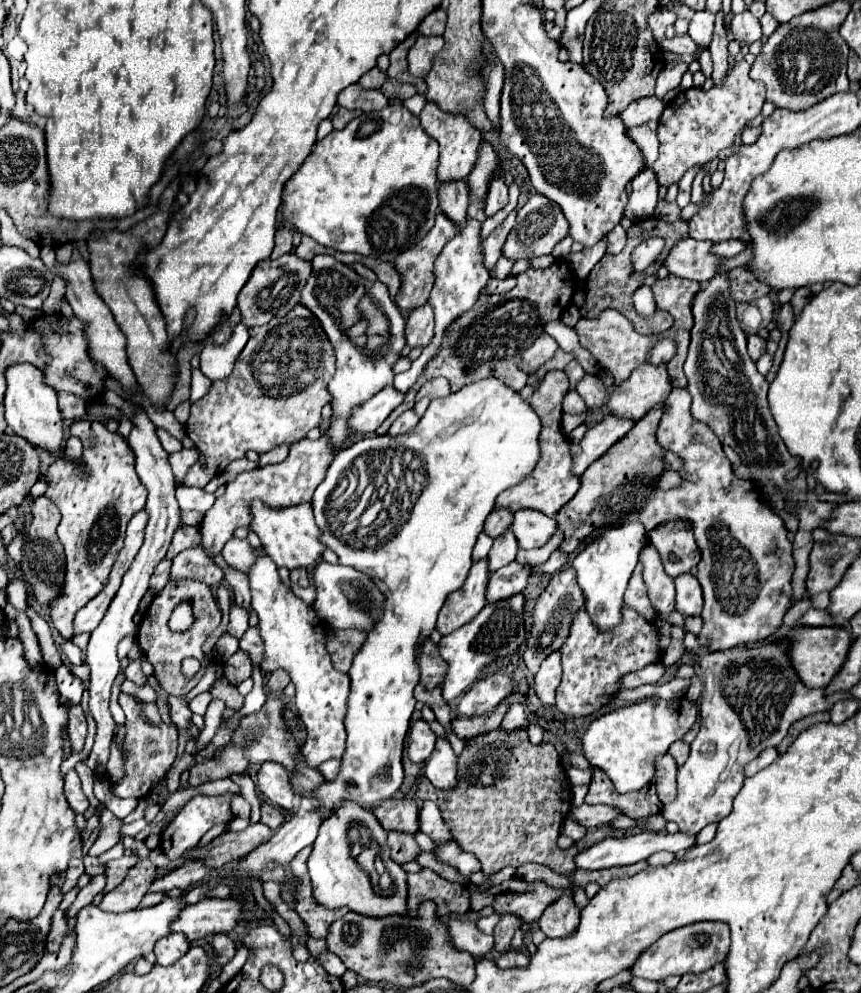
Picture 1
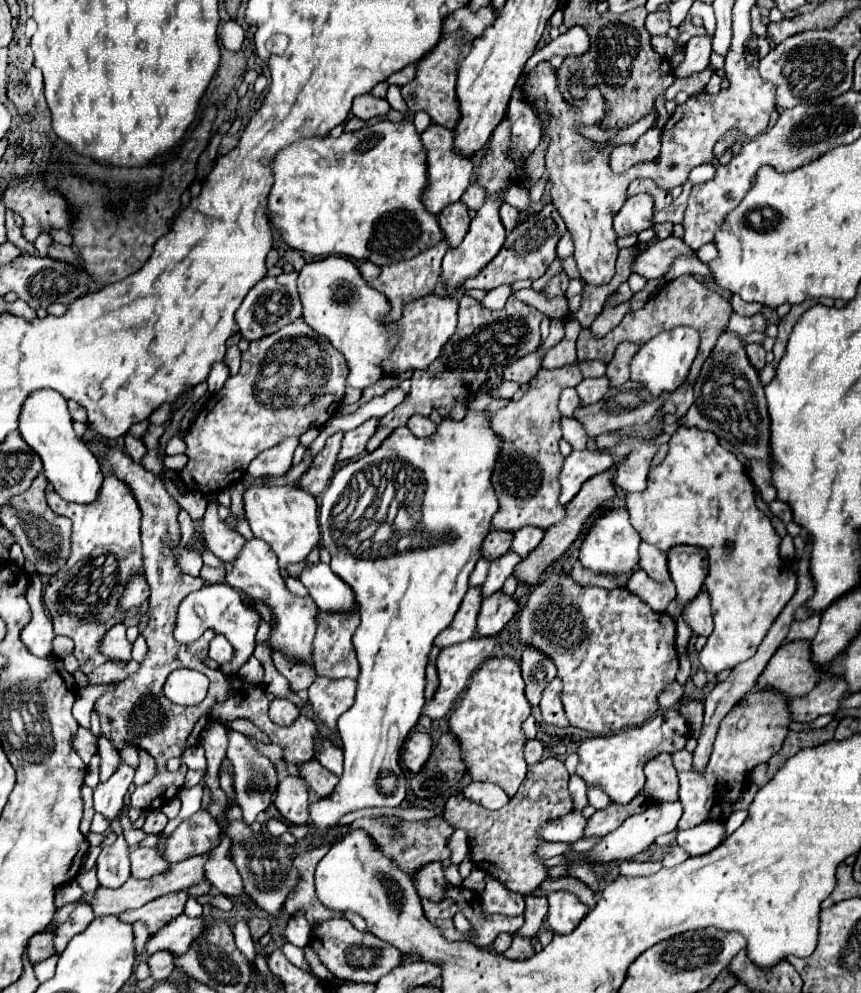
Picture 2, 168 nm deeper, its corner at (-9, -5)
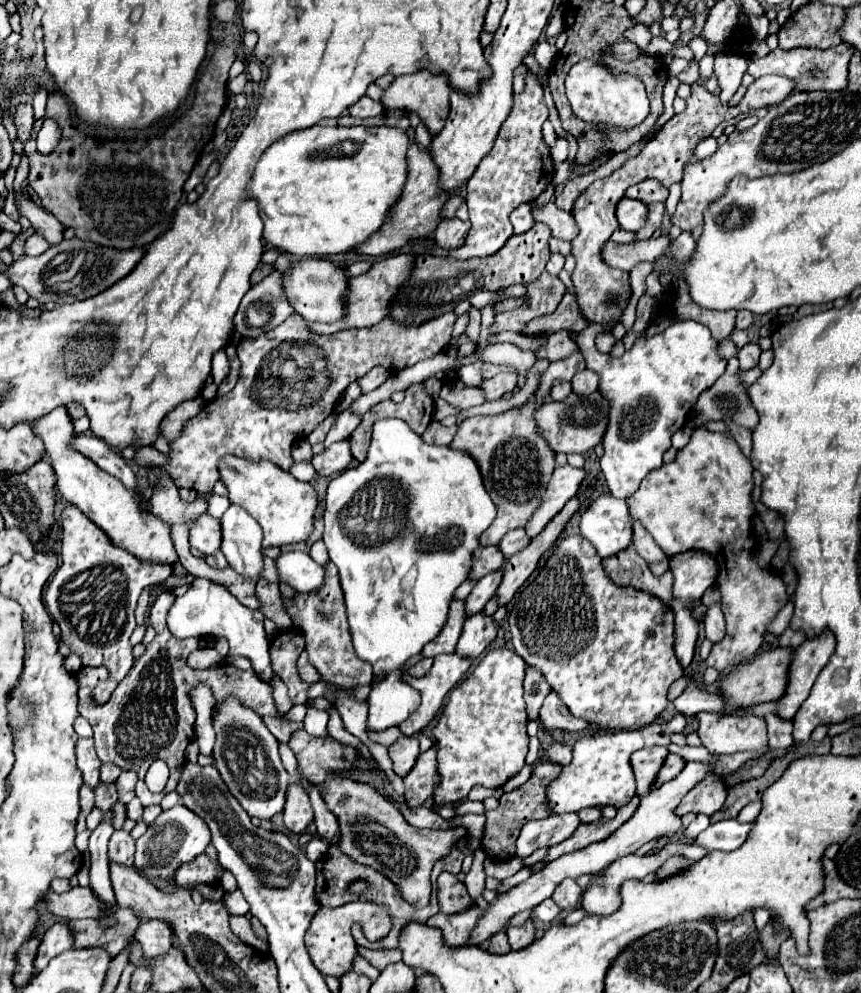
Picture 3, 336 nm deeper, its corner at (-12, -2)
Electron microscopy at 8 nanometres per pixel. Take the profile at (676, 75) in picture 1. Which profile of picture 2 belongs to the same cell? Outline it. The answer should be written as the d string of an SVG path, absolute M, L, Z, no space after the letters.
M707 33L703 37L693 37L685 47L685 61L679 67L675 67L675 77L683 79L695 71L707 69L709 55L711 55L711 35Z

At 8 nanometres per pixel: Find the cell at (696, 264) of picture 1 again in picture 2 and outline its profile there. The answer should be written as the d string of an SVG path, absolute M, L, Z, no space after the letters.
M671 235L667 239L657 239L655 243L651 243L639 251L639 255L635 257L635 263L633 263L633 273L641 275L645 279L663 277L677 255L689 255L689 253L693 253L693 251L683 243L683 239L679 239L675 235Z

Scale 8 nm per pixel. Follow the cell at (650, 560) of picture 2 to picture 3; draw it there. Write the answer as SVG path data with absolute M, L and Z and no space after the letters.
M634 522L632 544L634 544L636 552L638 552L648 564L654 564L654 562L662 562L662 560L666 560L664 550L654 542L654 538L652 538L652 536L642 528L642 524L638 524L638 522Z

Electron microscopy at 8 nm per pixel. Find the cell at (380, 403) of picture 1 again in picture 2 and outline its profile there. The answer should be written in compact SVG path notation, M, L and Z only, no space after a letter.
M369 419L365 421L361 427L353 429L353 431L347 431L345 437L343 437L343 443L341 443L341 449L339 449L339 463L345 463L345 461L351 461L359 455L365 453L365 443L369 441L369 437L375 433L375 429L379 427L379 419Z

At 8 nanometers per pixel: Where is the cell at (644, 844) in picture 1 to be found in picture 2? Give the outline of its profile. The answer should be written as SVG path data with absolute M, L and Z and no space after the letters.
M701 823L699 827L679 831L677 845L681 845L691 857L695 857L713 851L723 843L725 837L725 823Z

